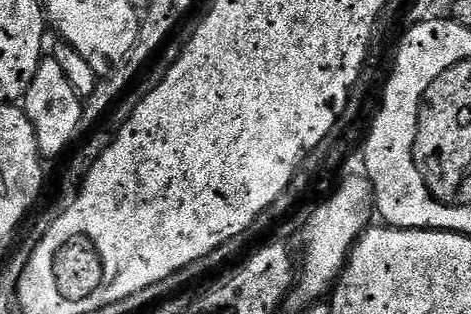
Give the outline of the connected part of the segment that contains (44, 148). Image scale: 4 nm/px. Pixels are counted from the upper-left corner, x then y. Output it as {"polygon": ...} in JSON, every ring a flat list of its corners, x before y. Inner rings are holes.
{"polygon":[[52,56,42,57,25,93,23,109,27,120,31,120,31,128,35,128,35,140,42,159,59,157,65,149,68,151,78,141,77,133,82,133,84,101,81,95,75,92,75,88,71,88,71,80,63,76,63,68,59,68]]}

